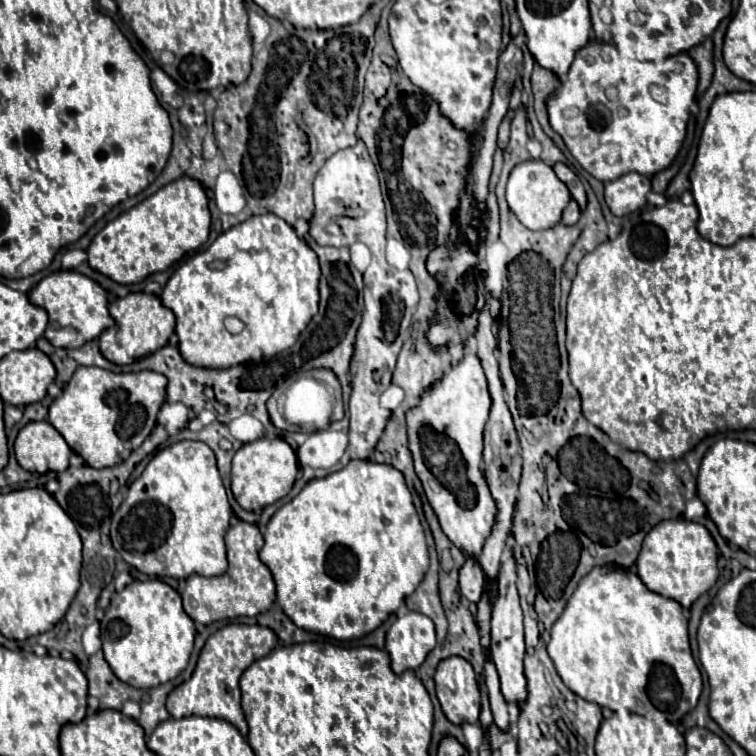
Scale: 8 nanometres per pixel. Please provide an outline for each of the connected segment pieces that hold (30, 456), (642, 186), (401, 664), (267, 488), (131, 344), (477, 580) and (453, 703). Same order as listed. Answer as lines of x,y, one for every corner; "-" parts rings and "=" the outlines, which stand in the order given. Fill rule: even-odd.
47,420
23,426
13,448
19,466
27,472
63,472
69,466
71,448
=
631,172
605,184
605,202
615,216
625,216
639,210
647,202
649,190
649,178
=
407,612
405,616
399,616
387,632
385,652
391,658
395,674
419,668
433,648
435,626
433,620
421,612
=
259,438
255,442
243,444
233,456
231,468
231,492
241,508
261,514
261,510
279,498
287,496
297,478
299,464
293,448
283,438
=
145,292
127,294
125,298
119,298
113,304
109,304
109,314
115,320
115,324
99,336
99,350
109,362
117,366
131,364
137,358
145,358
155,350
163,348
175,330
173,312
167,310
155,294
=
467,558
465,564
461,566
461,570
459,570
459,590
467,600
479,602
481,592
483,592
483,572
481,572
481,566
475,558
=
459,656
439,662
435,672
437,698
445,716
453,724
477,722
481,712
481,698
473,666

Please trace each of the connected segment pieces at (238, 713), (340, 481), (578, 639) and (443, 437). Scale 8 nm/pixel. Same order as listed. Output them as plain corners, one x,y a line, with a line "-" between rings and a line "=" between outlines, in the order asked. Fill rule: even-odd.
227,624
217,630
205,642
193,676
177,686
167,698
167,710
173,718
185,716
211,716
231,722
243,736
247,736
247,722
241,708
241,690
239,678
243,670
253,664
257,658
267,656
277,646
277,636
271,628
265,626
247,626
247,624
=
351,460
343,470
337,470
325,478
311,480
289,504
281,506
271,516
263,537
265,544
259,552
259,558
261,558
261,562
265,562
265,566
273,574
273,580
277,586
277,604
291,618
291,622
297,624
299,628
303,628
307,632
323,634
323,636
329,636
335,640
355,640
355,638
361,638
361,636
373,632
375,628
379,628
389,618
389,614
393,614
403,604
403,600
415,592
415,588
423,580
427,566
429,566
429,552
427,552
427,544
425,544
423,526
421,526
417,510
413,506
411,492
405,486
403,474
389,464
377,464
377,462
369,462
369,460
=
613,566
593,568
581,580
561,618
553,624
547,650
569,690
613,712
627,708
629,712
651,720
679,724
681,718
697,706
703,690
703,678
691,654
687,618
683,616
681,606
675,600
647,590
641,578
631,570
=
465,354
451,370
431,386
417,408
407,412
409,446
415,460
415,472
423,482
427,500
435,510
447,538
465,554
479,558
483,542
495,522
495,500
481,474
483,428
489,418
491,396
481,362

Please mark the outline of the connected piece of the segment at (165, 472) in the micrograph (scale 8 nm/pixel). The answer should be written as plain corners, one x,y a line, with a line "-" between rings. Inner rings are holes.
177,442
167,448
161,448
143,474
131,482
127,498
115,512
111,520
111,542
119,556
139,572
157,578
189,578
191,574
199,576
219,576
227,572
227,556
223,536
229,528
231,506
223,480
219,476
215,454
203,442

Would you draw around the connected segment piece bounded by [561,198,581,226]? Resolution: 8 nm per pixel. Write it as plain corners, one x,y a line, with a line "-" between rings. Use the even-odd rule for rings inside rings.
571,198
571,202
569,202
569,206
565,208
565,212
563,212
563,224
575,224
577,220
579,220
579,216
581,216
581,210
579,210
579,204

